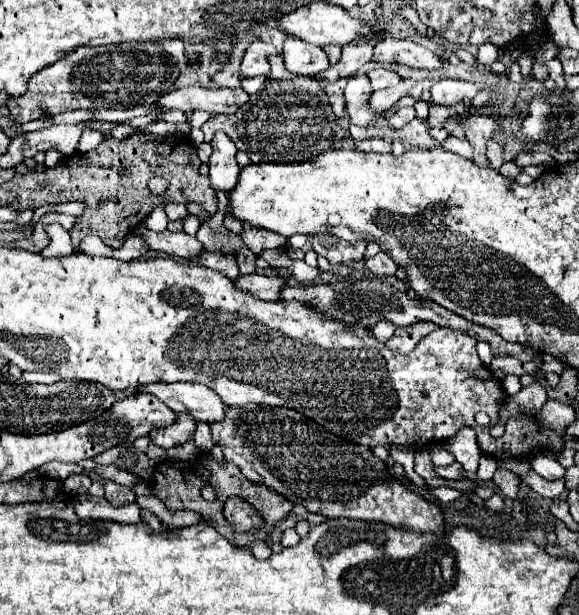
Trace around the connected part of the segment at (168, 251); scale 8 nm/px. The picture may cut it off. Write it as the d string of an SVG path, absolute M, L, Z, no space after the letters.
M137 227L131 231L131 235L135 235L135 233L147 241L147 245L153 253L163 253L169 257L175 255L181 259L189 259L197 253L203 253L203 245L197 241L197 237L187 235L187 233L171 233L171 231L155 233L145 227Z

